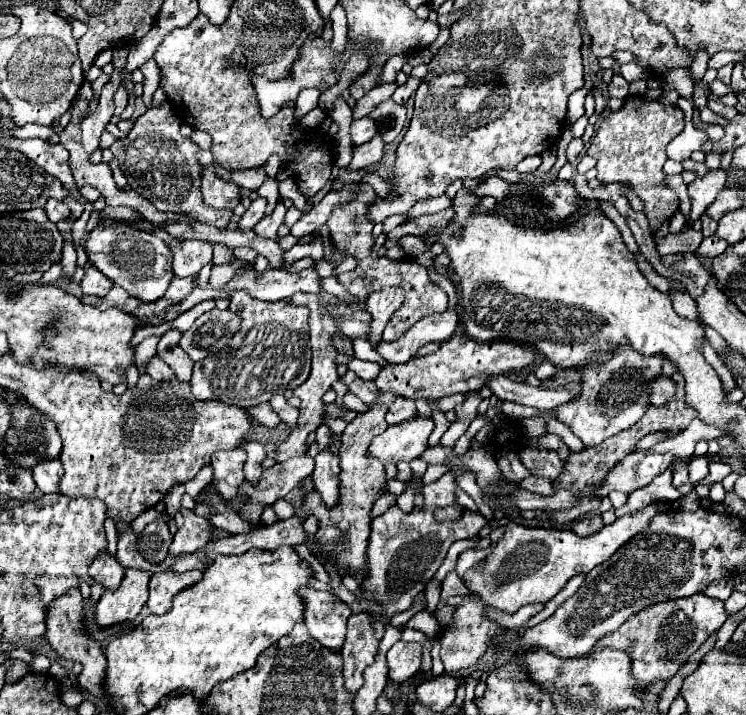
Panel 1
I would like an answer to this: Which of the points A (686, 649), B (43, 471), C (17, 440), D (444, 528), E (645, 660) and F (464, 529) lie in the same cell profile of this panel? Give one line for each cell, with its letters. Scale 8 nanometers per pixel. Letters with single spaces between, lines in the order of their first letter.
A E
B
C
D F

